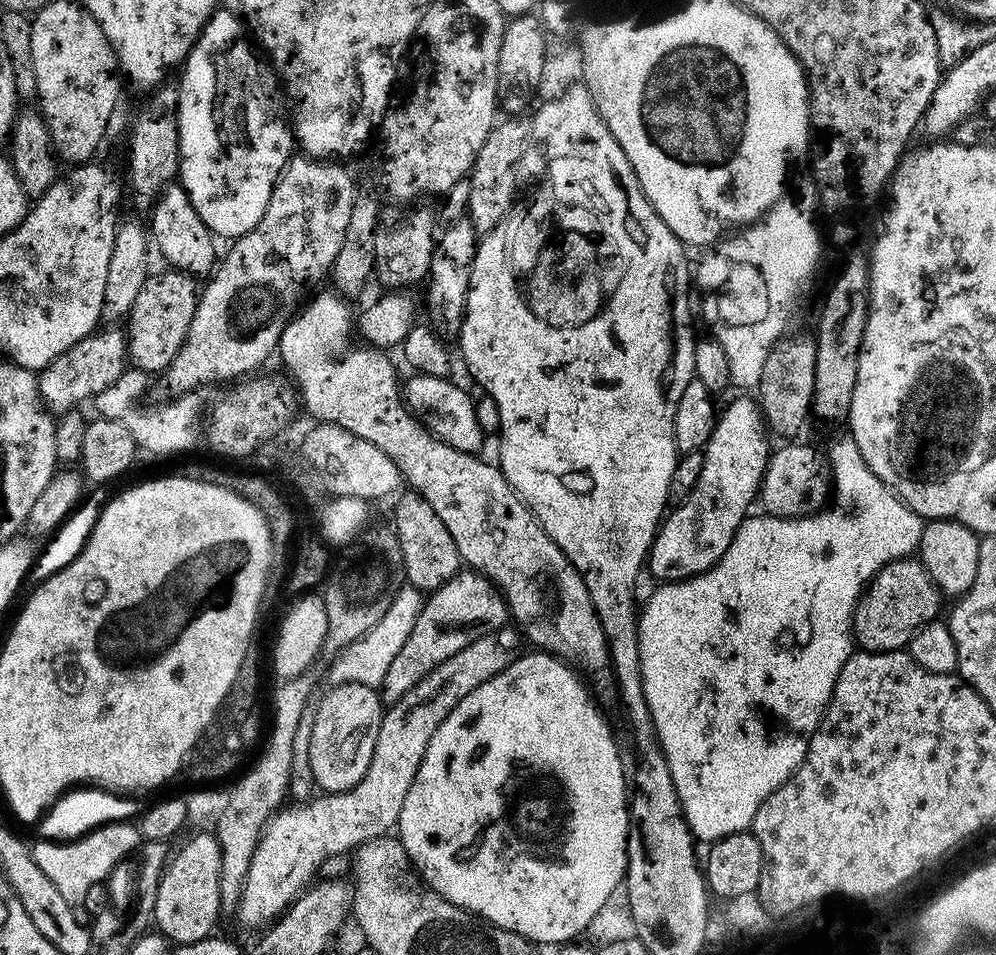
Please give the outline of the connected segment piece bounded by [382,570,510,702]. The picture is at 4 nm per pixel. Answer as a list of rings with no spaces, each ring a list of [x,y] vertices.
[[[460,570],[445,584],[437,588],[423,601],[423,608],[414,622],[410,636],[395,655],[394,662],[387,671],[382,696],[385,701],[395,702],[400,700],[430,670],[434,670],[446,658],[458,654],[462,646],[470,646],[478,638],[497,632],[509,623],[510,613],[503,596],[492,587],[492,581],[486,579],[481,573],[471,570]]]

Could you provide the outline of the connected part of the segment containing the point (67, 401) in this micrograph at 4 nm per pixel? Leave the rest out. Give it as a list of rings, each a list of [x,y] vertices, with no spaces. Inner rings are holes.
[[[108,326],[104,331],[101,329],[80,339],[70,350],[64,351],[54,362],[41,369],[37,384],[45,409],[59,416],[58,414],[66,413],[84,400],[93,399],[110,384],[114,384],[127,366],[127,335],[123,329]]]

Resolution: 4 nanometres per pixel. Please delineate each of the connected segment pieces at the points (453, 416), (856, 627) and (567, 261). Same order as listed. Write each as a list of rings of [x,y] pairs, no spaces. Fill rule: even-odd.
[[[419,374],[410,376],[408,385],[402,388],[402,400],[408,411],[442,443],[463,452],[479,453],[484,444],[484,432],[480,429],[480,420],[476,417],[471,398],[458,385],[451,384],[451,379]]]
[[[916,558],[895,560],[878,570],[856,602],[852,639],[865,652],[898,652],[907,649],[917,631],[941,614],[940,587]]]
[[[565,231],[560,238],[550,246],[541,249],[538,262],[529,274],[526,284],[526,299],[531,312],[548,326],[555,329],[572,329],[586,322],[592,321],[604,305],[604,293],[602,294],[602,278],[598,264],[597,243],[588,235],[579,231]]]

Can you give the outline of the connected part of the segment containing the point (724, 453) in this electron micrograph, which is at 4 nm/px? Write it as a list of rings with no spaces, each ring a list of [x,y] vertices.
[[[755,399],[736,400],[728,409],[719,413],[715,426],[708,439],[704,453],[704,465],[700,471],[698,482],[692,491],[679,501],[676,509],[665,515],[659,532],[652,540],[652,551],[647,555],[646,568],[657,576],[660,582],[675,582],[677,580],[691,580],[693,576],[702,576],[726,554],[734,534],[740,523],[749,515],[748,507],[754,504],[760,491],[760,483],[768,465],[770,447],[769,437],[766,435],[764,416],[760,412],[760,405]]]

